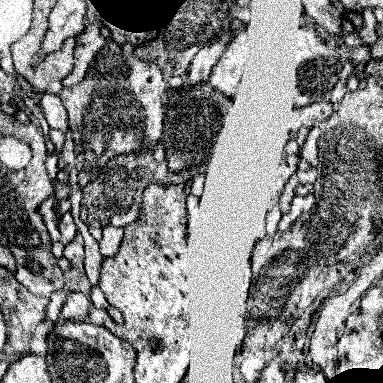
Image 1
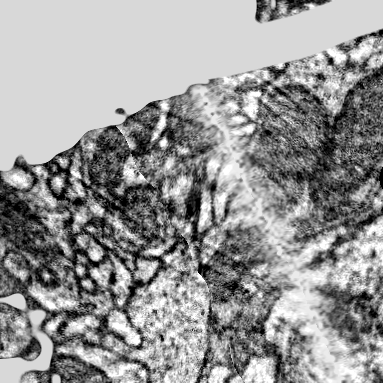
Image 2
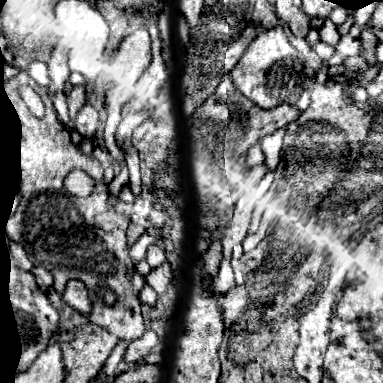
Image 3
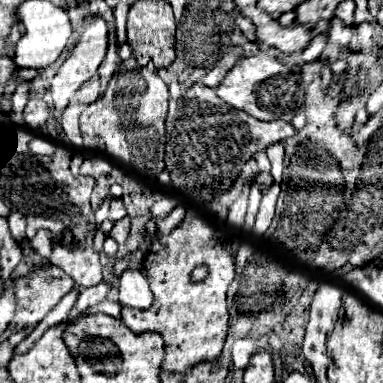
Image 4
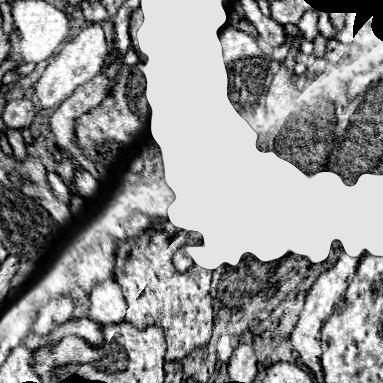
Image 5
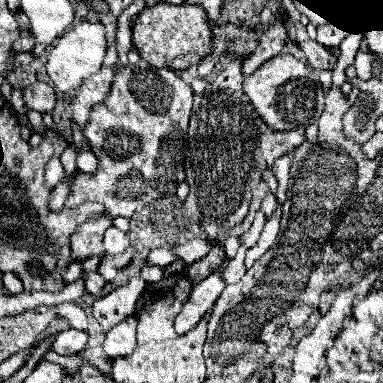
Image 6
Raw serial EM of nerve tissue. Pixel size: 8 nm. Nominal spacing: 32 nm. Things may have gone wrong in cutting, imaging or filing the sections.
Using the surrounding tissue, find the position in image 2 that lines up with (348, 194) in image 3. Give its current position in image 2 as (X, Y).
(335, 182)

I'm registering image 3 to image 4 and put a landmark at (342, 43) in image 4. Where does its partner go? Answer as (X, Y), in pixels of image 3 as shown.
(334, 45)

